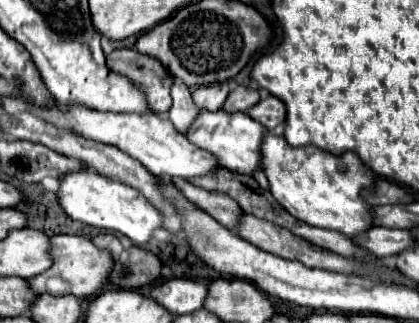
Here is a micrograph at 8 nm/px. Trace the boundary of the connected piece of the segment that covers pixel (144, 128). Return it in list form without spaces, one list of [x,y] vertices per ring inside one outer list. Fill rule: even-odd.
[[[28,103],[28,109],[62,129],[70,129],[74,133],[80,133],[80,135],[100,141],[100,143],[116,145],[130,157],[138,159],[146,169],[150,169],[150,173],[154,173],[158,177],[176,177],[178,175],[184,179],[194,179],[194,177],[204,177],[208,173],[216,173],[216,169],[220,167],[218,159],[212,153],[206,153],[204,149],[198,149],[196,145],[192,145],[186,139],[186,135],[182,135],[180,131],[174,129],[172,121],[162,119],[156,113],[146,113],[146,115],[100,113],[100,111],[80,107],[80,105],[62,107],[58,111],[58,109],[40,109],[30,103]]]

